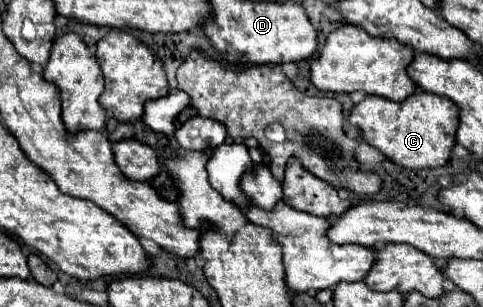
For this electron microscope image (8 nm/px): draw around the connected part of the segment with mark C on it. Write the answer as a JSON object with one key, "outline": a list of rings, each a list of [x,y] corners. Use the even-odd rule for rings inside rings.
{"outline":[[[427,91],[413,93],[403,103],[393,103],[385,97],[369,95],[353,107],[349,123],[359,127],[359,137],[379,149],[393,163],[407,169],[431,169],[449,161],[459,125],[459,107],[447,99]]]}

